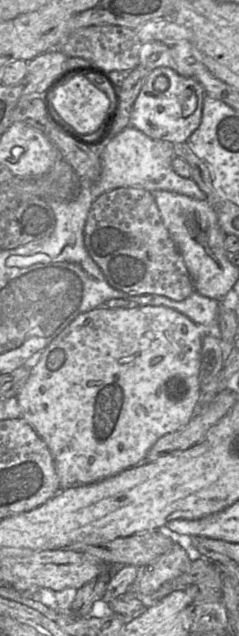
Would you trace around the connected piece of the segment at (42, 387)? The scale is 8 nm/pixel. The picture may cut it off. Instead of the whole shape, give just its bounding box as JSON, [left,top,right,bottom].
[17,306,201,490]

